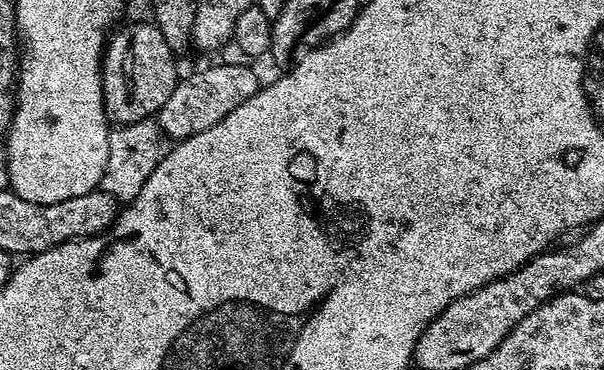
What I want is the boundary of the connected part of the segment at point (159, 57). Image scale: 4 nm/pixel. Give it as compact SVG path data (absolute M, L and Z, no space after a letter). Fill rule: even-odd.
M146 20L146 22L137 22L133 26L133 31L128 34L127 31L118 29L116 33L112 35L111 41L108 43L107 49L103 55L103 67L101 70L101 83L103 84L103 100L105 101L105 112L109 115L110 123L124 124L127 122L142 122L149 120L156 115L158 110L163 108L163 104L167 104L167 100L171 96L171 92L175 92L179 81L179 73L177 74L177 62L175 57L175 51L169 42L163 36L163 32L152 21Z

